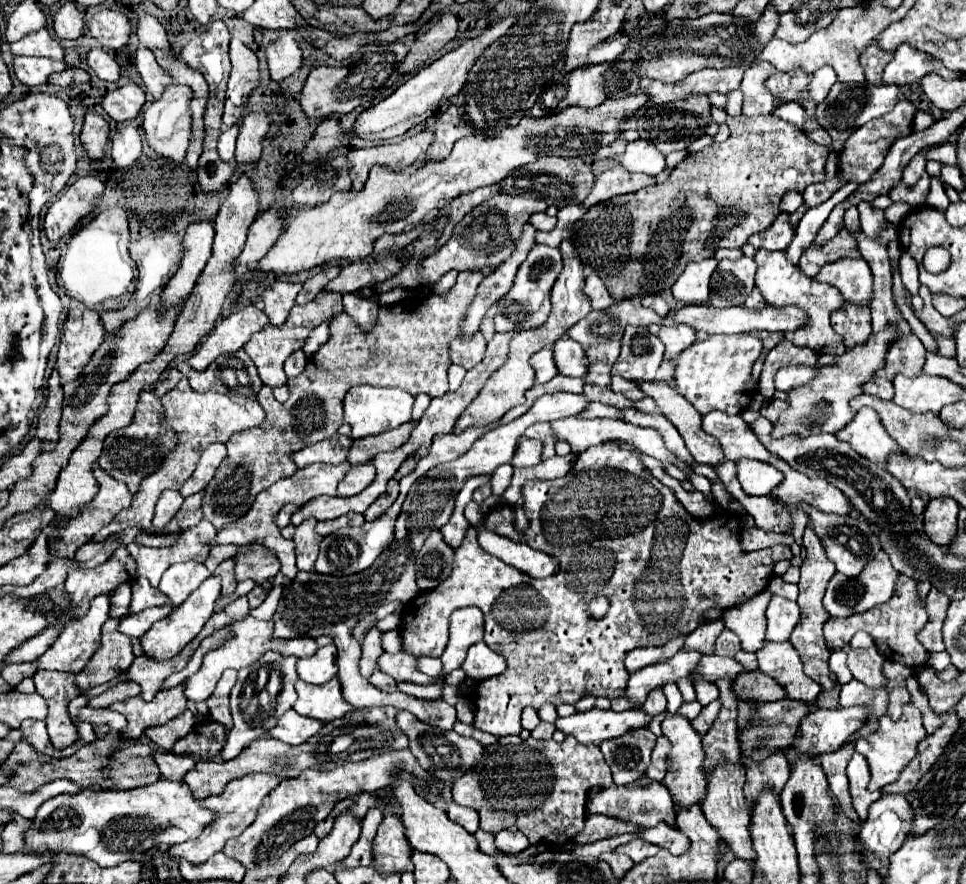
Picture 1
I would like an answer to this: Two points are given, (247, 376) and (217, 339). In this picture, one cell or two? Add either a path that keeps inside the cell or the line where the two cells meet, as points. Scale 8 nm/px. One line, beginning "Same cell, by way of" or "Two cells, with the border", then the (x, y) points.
Two cells, with the border (188, 362), (188, 364), (193, 369), (203, 372), (206, 371), (207, 367), (220, 356), (235, 353)

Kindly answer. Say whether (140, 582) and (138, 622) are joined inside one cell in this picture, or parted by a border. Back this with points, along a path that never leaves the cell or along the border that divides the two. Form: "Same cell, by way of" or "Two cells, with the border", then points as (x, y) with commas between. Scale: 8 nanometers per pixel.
Two cells, with the border (130, 614), (138, 613), (144, 611), (145, 609), (150, 609), (151, 607), (162, 607), (171, 604)

